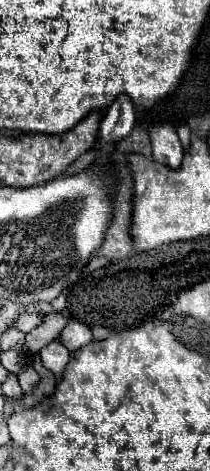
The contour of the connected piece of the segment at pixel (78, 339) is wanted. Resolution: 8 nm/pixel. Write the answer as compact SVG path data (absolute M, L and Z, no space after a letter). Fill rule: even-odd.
M74 320L74 322L70 322L70 324L60 332L58 340L60 340L70 352L74 352L74 350L80 350L82 346L94 342L94 336L92 336L92 332L90 332L88 326L84 326L82 322Z

